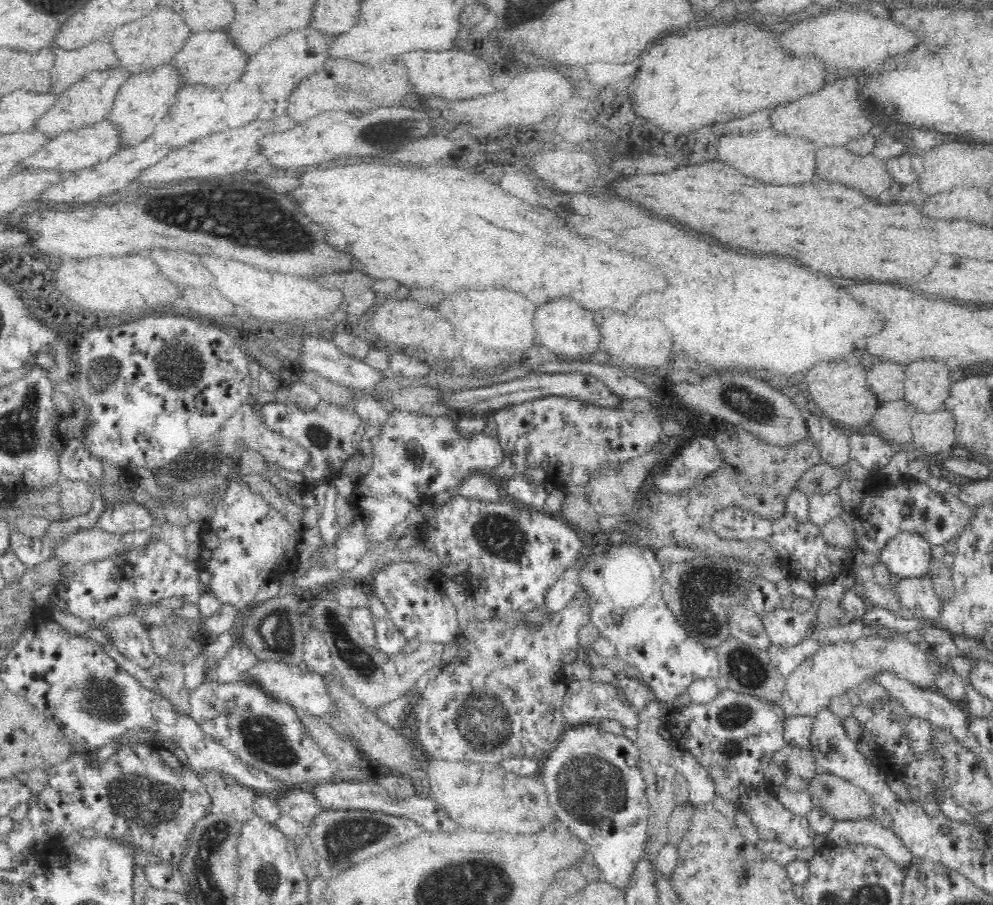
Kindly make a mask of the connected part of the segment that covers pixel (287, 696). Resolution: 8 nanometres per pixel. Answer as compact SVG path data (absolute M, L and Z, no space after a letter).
M259 660L254 666L247 668L238 681L243 681L245 685L253 686L260 692L264 692L264 695L272 701L304 710L306 714L328 712L328 706L332 706L330 712L334 711L334 700L328 692L325 692L325 683L320 680L320 676L302 672L300 668L288 668L286 664Z

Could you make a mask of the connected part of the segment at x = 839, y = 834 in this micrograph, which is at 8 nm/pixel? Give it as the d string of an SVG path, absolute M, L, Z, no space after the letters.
M881 814L870 821L862 818L836 821L826 842L838 846L851 842L876 846L888 858L904 863L904 865L908 865L914 860L900 837L896 836L890 827L885 824L885 819Z

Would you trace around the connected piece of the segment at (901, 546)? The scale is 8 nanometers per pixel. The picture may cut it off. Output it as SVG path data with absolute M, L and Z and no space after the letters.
M904 530L891 538L880 555L882 562L899 578L920 578L928 574L936 554L924 535Z

